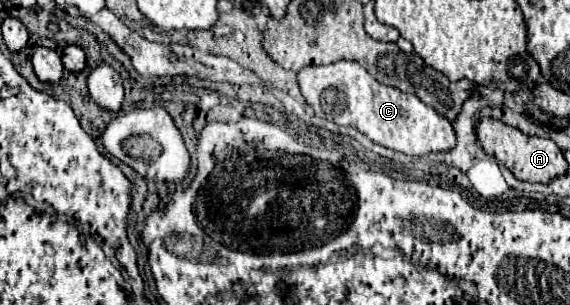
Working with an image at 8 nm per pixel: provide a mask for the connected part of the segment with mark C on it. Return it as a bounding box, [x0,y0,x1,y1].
[294,61,455,155]

